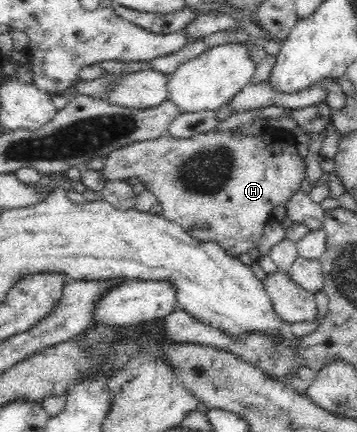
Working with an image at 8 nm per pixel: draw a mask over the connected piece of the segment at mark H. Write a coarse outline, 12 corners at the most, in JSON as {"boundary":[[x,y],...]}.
{"boundary":[[266,131],[163,134],[110,152],[166,220],[234,257],[298,192]]}

